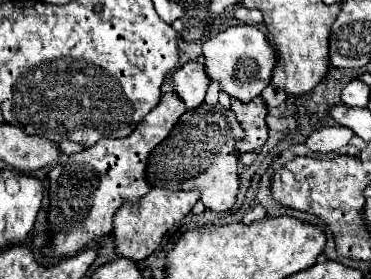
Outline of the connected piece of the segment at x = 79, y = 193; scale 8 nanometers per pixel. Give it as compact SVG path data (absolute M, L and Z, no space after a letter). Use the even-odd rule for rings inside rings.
M173 91L165 93L157 107L135 127L125 139L101 139L93 147L81 153L67 155L49 171L49 223L53 245L45 249L47 257L69 257L95 243L95 239L107 235L113 229L113 215L125 201L137 201L151 187L143 183L143 167L147 167L147 155L169 135L171 127L185 113L183 99Z

